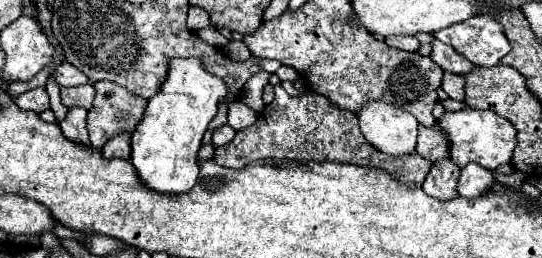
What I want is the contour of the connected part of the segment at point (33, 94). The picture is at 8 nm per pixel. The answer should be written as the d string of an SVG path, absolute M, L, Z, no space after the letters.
M34 88L30 92L24 92L16 98L16 104L20 110L32 110L36 114L44 112L50 108L50 102L48 102L48 94L44 88Z

